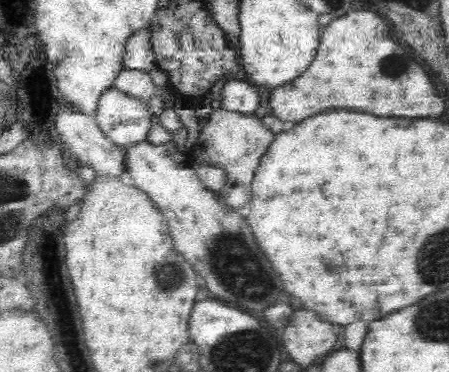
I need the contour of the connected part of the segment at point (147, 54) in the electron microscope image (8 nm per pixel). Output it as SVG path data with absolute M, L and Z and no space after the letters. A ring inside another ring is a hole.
M142 28L130 36L123 56L123 70L135 70L149 74L154 68L154 56L151 55L150 45L147 42L147 28Z

